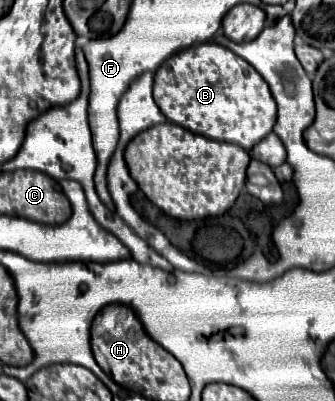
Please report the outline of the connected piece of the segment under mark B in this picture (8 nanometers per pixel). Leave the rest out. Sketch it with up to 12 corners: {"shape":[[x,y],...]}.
{"shape":[[212,42],[154,74],[170,122],[250,150],[276,102],[246,60]]}

